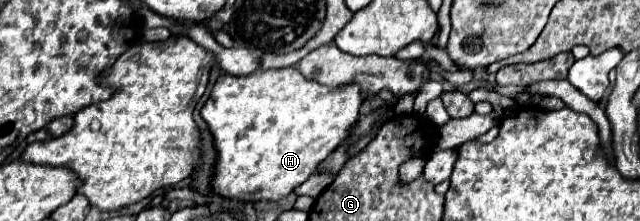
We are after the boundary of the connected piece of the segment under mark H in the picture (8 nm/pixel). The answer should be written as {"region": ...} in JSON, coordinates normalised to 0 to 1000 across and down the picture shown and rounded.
{"region":[[[458,299],[436,317],[411,317],[408,335],[361,344],[348,335],[339,353],[327,452],[314,489],[314,525],[327,570],[333,615],[333,661],[339,688],[339,733],[330,796],[330,869],[345,878],[367,914],[436,914],[455,878],[467,833],[473,833],[492,769],[495,742],[523,661],[542,624],[548,570],[561,525],[561,398],[539,389],[536,407],[511,407],[495,371],[473,353]]]}

